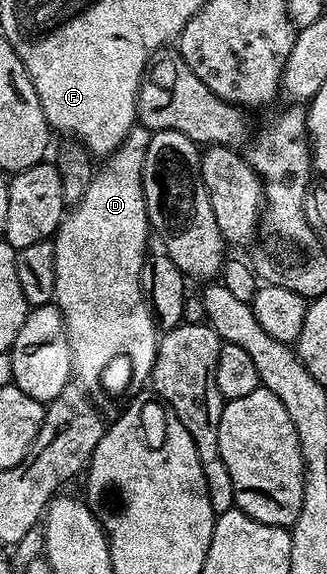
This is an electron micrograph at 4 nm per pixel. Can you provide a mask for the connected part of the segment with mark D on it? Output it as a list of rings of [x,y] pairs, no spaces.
[[[137,123],[132,126],[131,131],[128,132],[126,139],[119,148],[109,154],[107,159],[101,164],[103,165],[101,169],[99,166],[99,169],[93,174],[92,181],[86,189],[86,194],[65,214],[52,239],[52,246],[54,247],[54,275],[56,276],[54,279],[54,304],[64,317],[64,326],[70,339],[73,374],[77,378],[88,379],[88,369],[96,369],[96,365],[100,365],[100,361],[108,361],[108,357],[112,357],[112,353],[128,353],[128,357],[132,357],[132,361],[136,361],[136,391],[143,390],[149,384],[158,344],[156,320],[152,318],[152,310],[148,308],[148,301],[144,297],[144,292],[140,286],[140,272],[144,266],[146,254],[149,252],[149,250],[147,251],[147,241],[148,233],[150,237],[150,226],[148,223],[148,209],[145,207],[143,169],[146,149],[149,146],[152,134],[153,132],[142,124]]]

